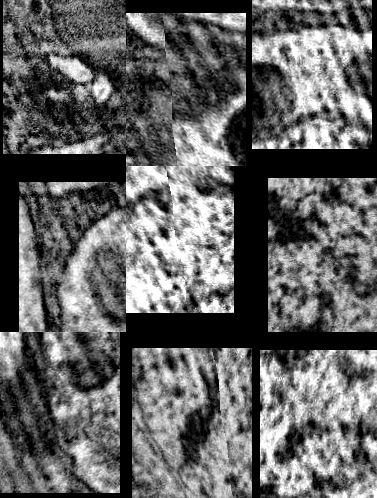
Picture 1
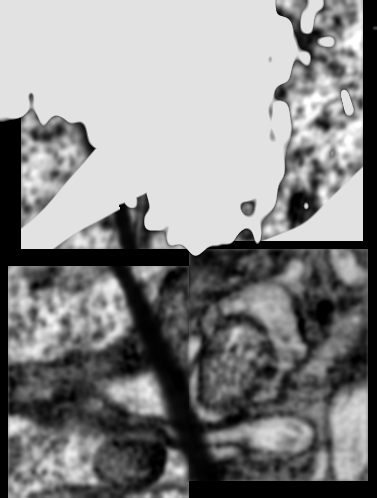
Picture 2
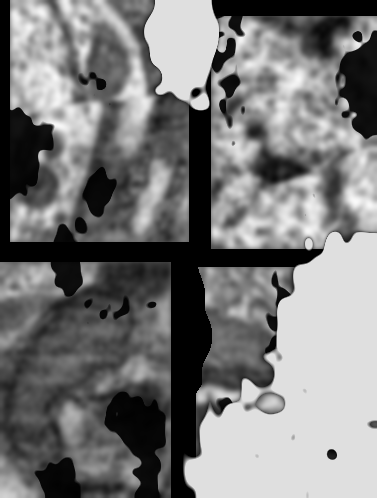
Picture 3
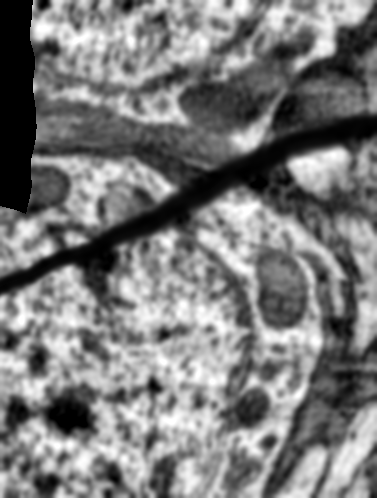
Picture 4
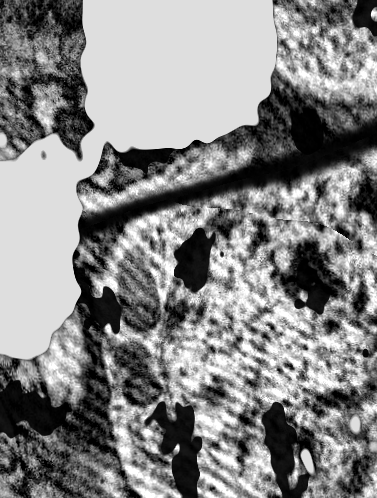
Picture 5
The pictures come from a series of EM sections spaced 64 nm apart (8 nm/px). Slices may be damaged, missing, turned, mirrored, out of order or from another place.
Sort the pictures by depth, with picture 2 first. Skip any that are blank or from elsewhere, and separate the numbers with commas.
2, 5, 1, 3, 4

